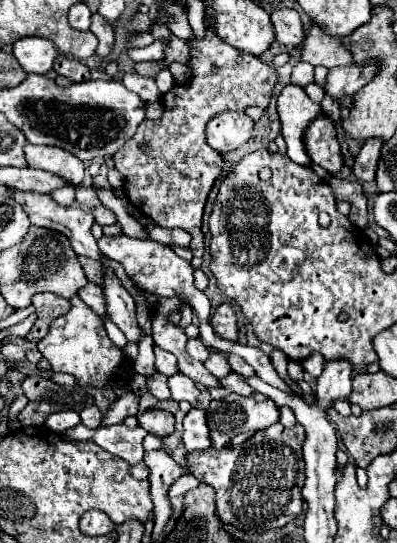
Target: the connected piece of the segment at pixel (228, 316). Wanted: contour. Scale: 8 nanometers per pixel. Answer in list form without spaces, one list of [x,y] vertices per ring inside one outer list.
[[[223,303],[217,307],[215,315],[211,317],[211,325],[213,325],[215,335],[219,335],[221,339],[237,343],[239,329],[237,329],[237,319],[235,319],[235,311],[233,311],[231,303]]]

